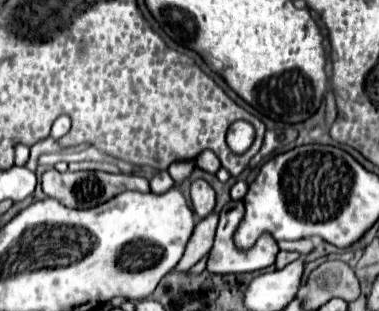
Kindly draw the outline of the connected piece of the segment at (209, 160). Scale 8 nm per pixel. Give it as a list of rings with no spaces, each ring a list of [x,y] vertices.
[[[206,152],[206,154],[200,154],[198,160],[196,160],[196,166],[210,172],[210,174],[216,174],[220,164],[218,164],[218,158],[214,156],[214,152]]]

